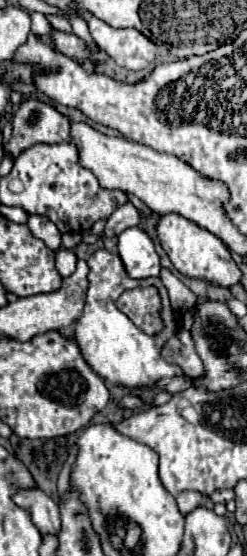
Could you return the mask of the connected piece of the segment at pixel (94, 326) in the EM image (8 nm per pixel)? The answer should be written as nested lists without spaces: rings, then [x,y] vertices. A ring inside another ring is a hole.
[[[96,250],[96,254],[92,254],[88,258],[88,266],[90,266],[90,272],[88,272],[90,286],[88,286],[82,316],[76,324],[76,340],[84,352],[84,358],[92,366],[92,370],[104,382],[108,382],[112,386],[128,388],[132,392],[154,390],[160,380],[172,378],[172,376],[182,376],[182,368],[178,368],[176,364],[164,362],[162,354],[160,354],[162,338],[168,338],[172,332],[176,332],[174,312],[170,308],[168,292],[166,292],[164,284],[160,282],[160,278],[142,278],[142,280],[130,278],[126,274],[126,268],[122,266],[122,260],[118,258],[118,254],[110,254],[108,250]],[[138,286],[156,286],[158,288],[158,294],[162,300],[160,318],[164,320],[164,330],[162,330],[162,334],[158,334],[158,338],[148,336],[142,330],[138,330],[138,326],[132,320],[128,320],[128,316],[122,314],[114,304],[124,290],[132,290]]]

